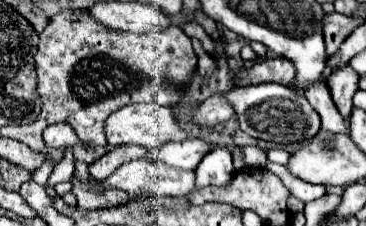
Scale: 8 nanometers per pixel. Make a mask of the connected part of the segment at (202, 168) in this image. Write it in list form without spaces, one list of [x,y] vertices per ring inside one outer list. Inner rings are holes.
[[[214,147],[198,165],[196,169],[196,187],[222,187],[228,185],[234,177],[234,167],[232,167],[232,155],[228,147]]]

